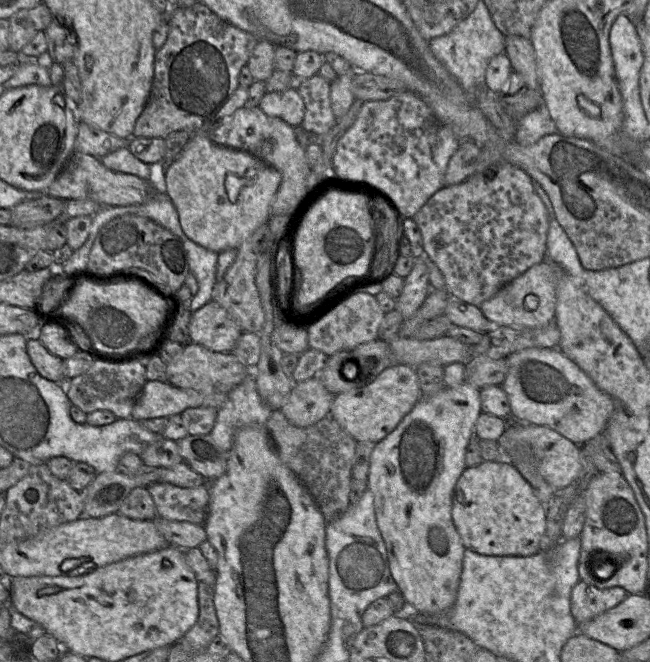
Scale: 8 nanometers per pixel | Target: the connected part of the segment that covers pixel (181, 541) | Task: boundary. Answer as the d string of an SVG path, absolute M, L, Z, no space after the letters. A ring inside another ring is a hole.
M156 517L153 522L169 545L183 550L196 548L207 540L204 525L169 521L160 517Z

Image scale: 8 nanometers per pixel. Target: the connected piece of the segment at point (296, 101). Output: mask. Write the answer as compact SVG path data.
M295 87L282 92L266 92L258 107L266 115L280 118L292 127L300 126L305 114L304 102Z

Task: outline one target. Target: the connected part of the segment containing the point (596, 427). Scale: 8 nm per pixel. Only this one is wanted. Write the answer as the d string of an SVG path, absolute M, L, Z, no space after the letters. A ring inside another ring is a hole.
M526 348L507 357L508 372L501 387L507 394L511 416L509 422L532 423L547 426L577 445L602 433L611 417L615 402L600 390L591 378L558 348Z

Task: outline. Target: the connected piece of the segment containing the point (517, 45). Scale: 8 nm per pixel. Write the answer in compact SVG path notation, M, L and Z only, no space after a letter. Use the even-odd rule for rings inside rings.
M520 36L505 38L505 53L508 56L512 70L522 77L528 89L539 89L536 57L530 39Z

